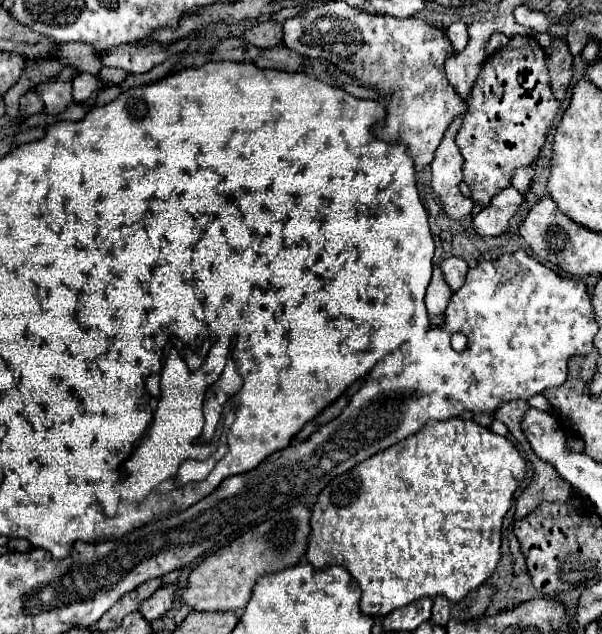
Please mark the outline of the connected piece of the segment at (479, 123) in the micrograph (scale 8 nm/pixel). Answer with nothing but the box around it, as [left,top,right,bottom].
[456,36,560,206]

